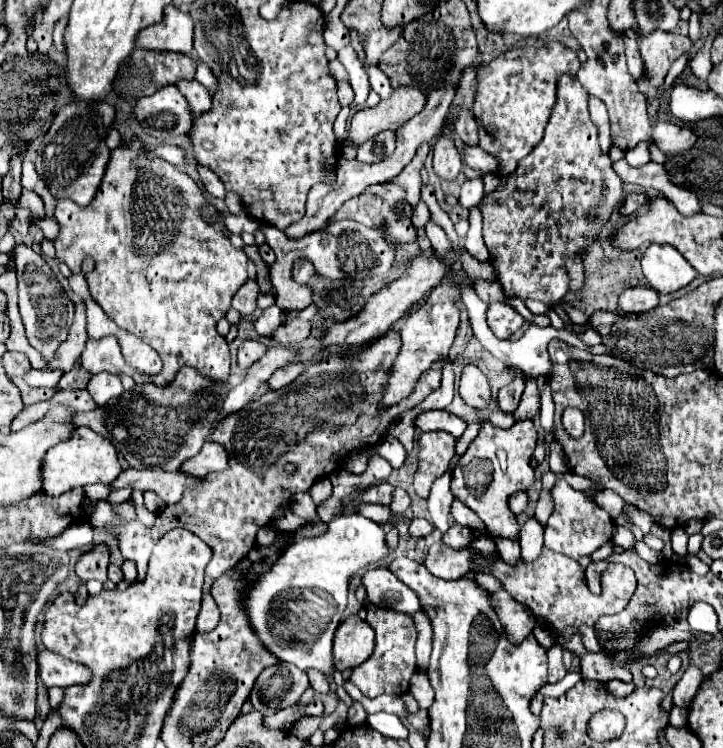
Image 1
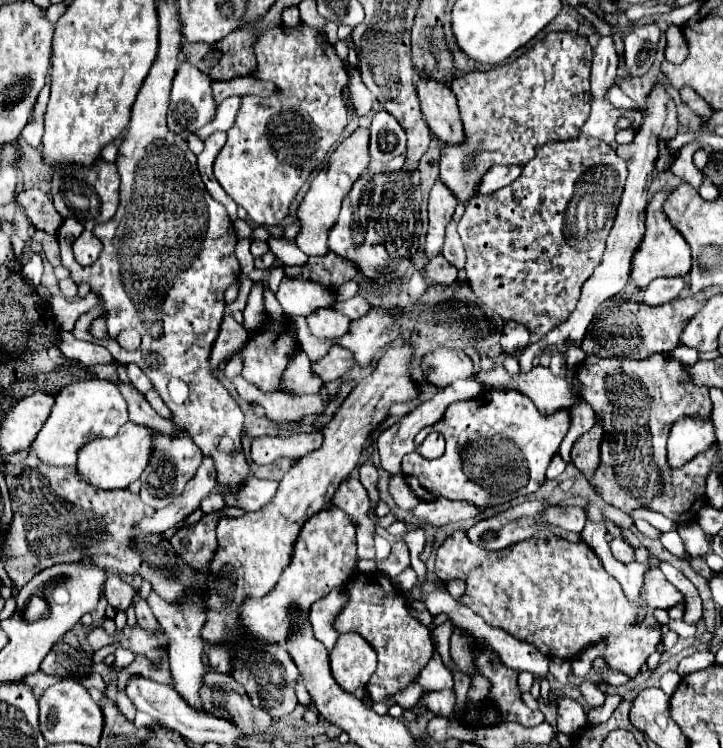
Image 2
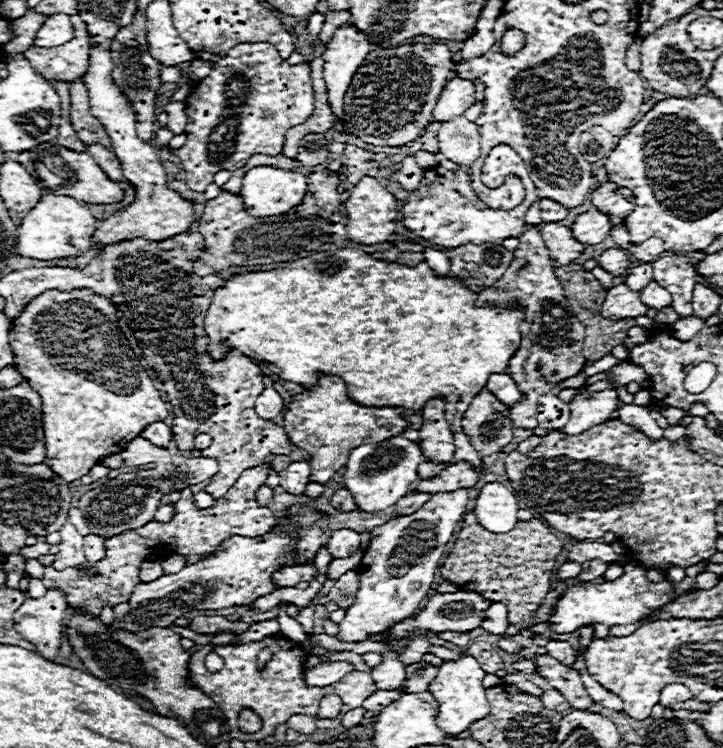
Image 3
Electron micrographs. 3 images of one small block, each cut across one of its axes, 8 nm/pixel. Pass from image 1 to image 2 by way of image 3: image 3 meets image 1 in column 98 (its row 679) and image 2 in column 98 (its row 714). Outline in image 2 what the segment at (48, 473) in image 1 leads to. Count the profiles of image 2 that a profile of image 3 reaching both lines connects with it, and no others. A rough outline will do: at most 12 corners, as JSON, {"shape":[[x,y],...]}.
{"shape":[[128,422],[78,452],[80,478],[126,488],[150,462],[154,430]]}

